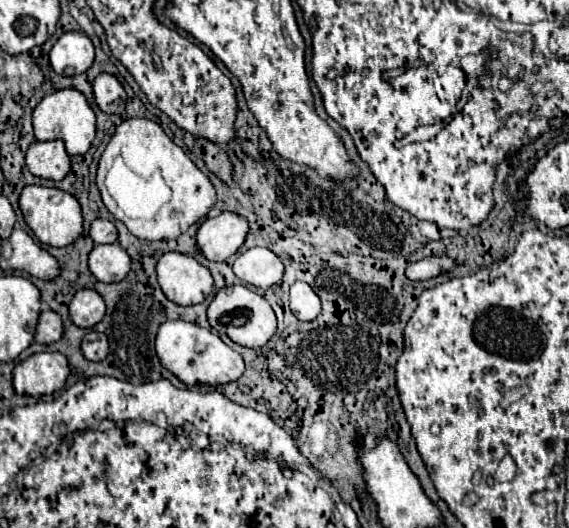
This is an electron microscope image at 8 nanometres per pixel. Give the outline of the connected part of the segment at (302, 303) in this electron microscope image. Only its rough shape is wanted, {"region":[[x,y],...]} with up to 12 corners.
{"region":[[307,282],[291,286],[291,312],[315,320],[321,300]]}

